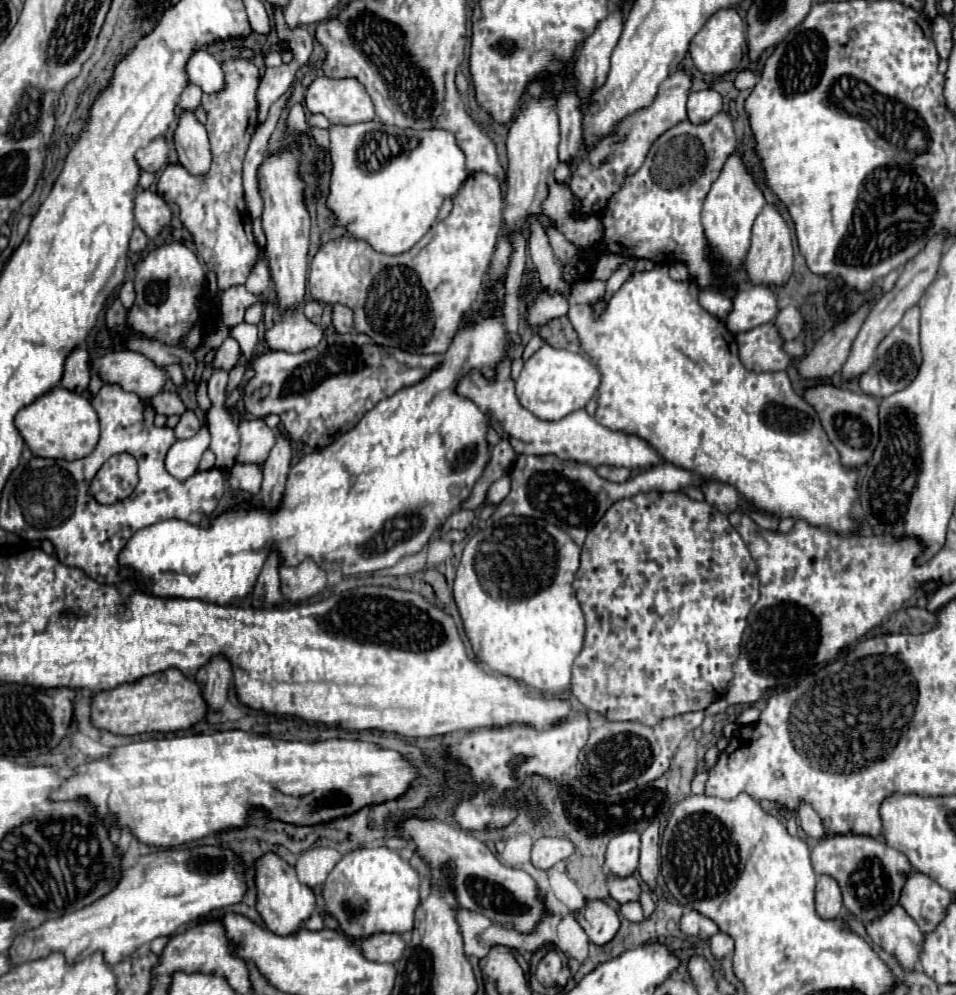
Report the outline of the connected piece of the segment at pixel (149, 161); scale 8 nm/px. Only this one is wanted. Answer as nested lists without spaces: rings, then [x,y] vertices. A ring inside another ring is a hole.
[[[157,137],[147,147],[139,149],[135,155],[139,167],[143,171],[151,171],[151,173],[157,173],[161,167],[165,167],[167,157],[169,157],[169,141],[165,137]]]

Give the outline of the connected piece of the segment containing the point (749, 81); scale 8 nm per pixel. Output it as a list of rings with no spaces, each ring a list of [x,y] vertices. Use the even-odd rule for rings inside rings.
[[[749,69],[741,71],[741,73],[737,75],[737,79],[735,79],[737,89],[751,89],[755,83],[757,83],[757,77],[755,77],[755,73],[749,71]]]

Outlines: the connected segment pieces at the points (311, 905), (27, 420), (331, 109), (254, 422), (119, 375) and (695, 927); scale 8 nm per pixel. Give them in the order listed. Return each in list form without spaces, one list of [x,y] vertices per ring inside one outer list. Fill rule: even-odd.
[[[267,853],[257,863],[257,911],[263,917],[263,923],[269,931],[277,935],[295,935],[303,929],[305,921],[315,911],[315,895],[313,891],[297,879],[295,867],[285,863],[275,853]]]
[[[55,387],[29,407],[21,409],[15,417],[15,425],[35,457],[75,461],[93,453],[99,441],[99,415],[95,413],[91,401],[63,387]]]
[[[315,79],[305,93],[311,113],[323,113],[331,123],[351,125],[375,117],[373,103],[355,79]]]
[[[247,419],[239,423],[241,433],[241,449],[237,455],[237,463],[257,463],[263,465],[269,457],[269,451],[275,445],[277,433],[267,427],[263,419]]]
[[[113,351],[93,361],[99,377],[105,383],[117,383],[125,391],[133,391],[143,399],[151,399],[163,389],[167,373],[151,359],[133,351]]]
[[[687,909],[687,911],[683,913],[679,927],[681,927],[681,931],[683,931],[685,935],[693,935],[693,937],[699,937],[699,939],[703,939],[703,941],[709,939],[709,937],[713,937],[713,935],[719,931],[719,927],[717,927],[709,917],[701,915],[701,913],[695,911],[695,909]]]

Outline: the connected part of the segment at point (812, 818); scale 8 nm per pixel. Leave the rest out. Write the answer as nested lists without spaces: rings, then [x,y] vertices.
[[[803,803],[803,805],[799,807],[797,815],[799,815],[801,829],[803,829],[809,837],[813,837],[813,839],[821,839],[821,837],[825,835],[825,829],[823,829],[823,825],[821,825],[821,821],[819,821],[819,815],[813,811],[811,805]]]

